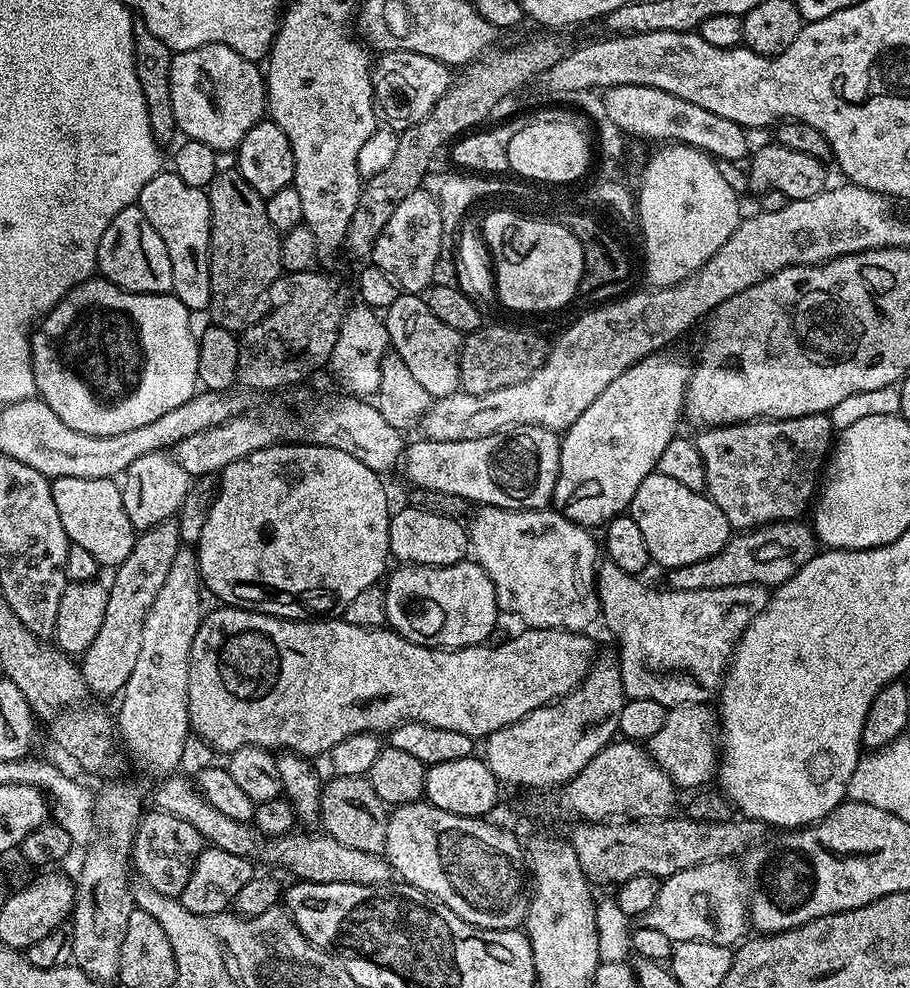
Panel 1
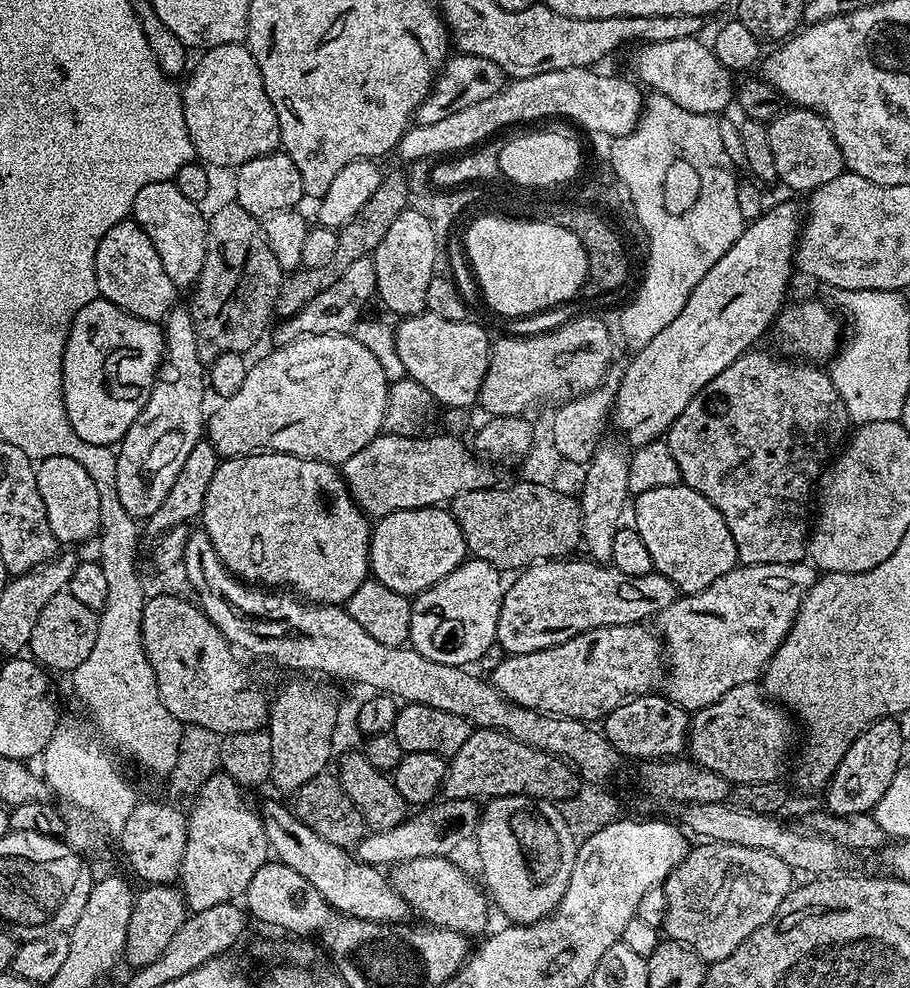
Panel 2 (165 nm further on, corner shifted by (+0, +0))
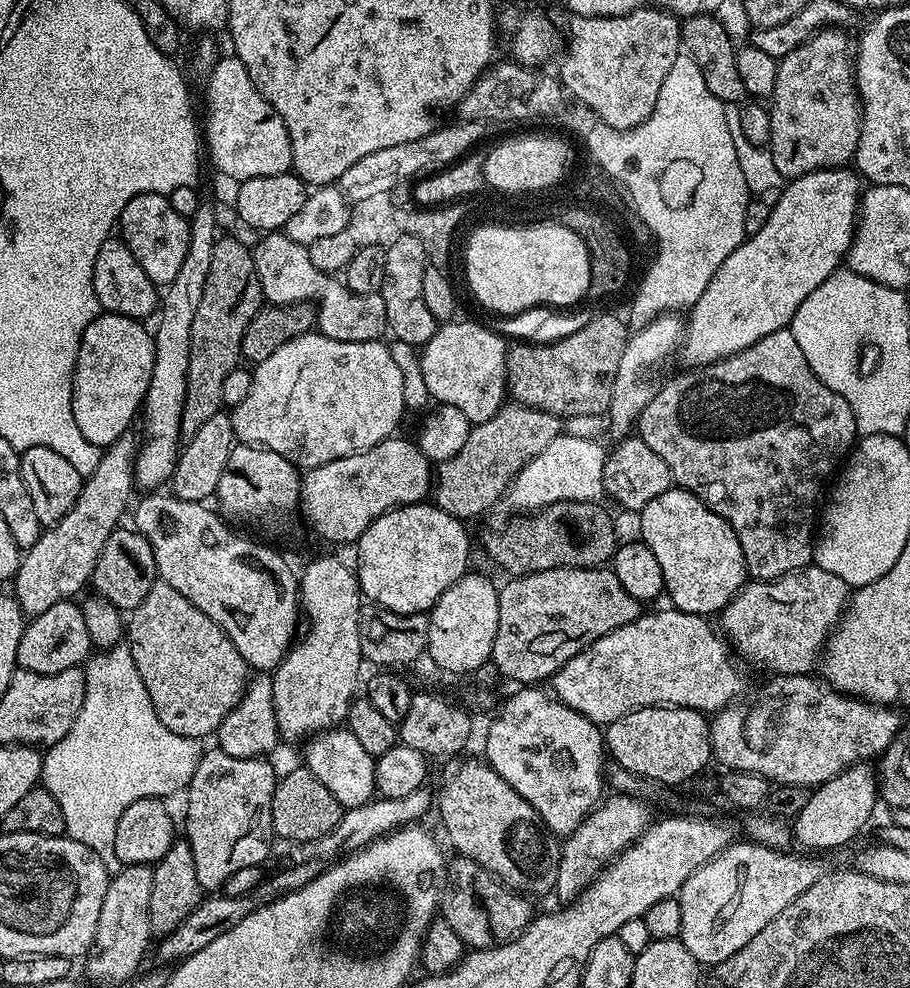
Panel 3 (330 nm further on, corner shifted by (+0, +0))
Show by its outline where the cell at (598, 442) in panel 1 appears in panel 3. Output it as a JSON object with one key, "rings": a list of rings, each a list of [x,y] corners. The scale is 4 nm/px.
{"rings":[[[845,166],[797,176],[783,185],[772,204],[770,218],[766,218],[766,226],[762,226],[758,234],[748,236],[729,254],[726,262],[718,266],[714,278],[710,278],[710,286],[702,290],[698,302],[692,305],[684,339],[678,349],[678,356],[685,360],[685,365],[701,368],[704,364],[724,360],[754,346],[754,342],[766,338],[766,334],[774,334],[774,330],[791,325],[798,306],[802,306],[802,302],[806,302],[806,298],[810,298],[810,294],[845,263],[856,234],[862,195],[860,184],[861,177]]]}

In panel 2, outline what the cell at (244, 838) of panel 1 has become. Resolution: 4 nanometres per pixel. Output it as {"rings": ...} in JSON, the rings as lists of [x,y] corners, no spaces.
{"rings":[[[431,856],[393,864],[390,868],[390,883],[394,891],[402,894],[409,909],[415,915],[416,912],[420,915],[417,917],[423,923],[433,924],[436,928],[449,928],[475,938],[488,924],[490,900],[485,889],[477,881],[476,885],[454,861],[447,856]]]}

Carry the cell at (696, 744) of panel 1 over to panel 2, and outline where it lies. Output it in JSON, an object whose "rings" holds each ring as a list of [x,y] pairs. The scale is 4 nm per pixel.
{"rings":[[[759,683],[734,686],[734,690],[726,690],[718,702],[700,709],[691,717],[686,748],[689,753],[692,751],[690,756],[693,761],[721,775],[732,786],[754,782],[771,784],[779,777],[776,775],[783,770],[784,759],[792,748],[792,724],[793,717],[781,705],[769,699]]]}

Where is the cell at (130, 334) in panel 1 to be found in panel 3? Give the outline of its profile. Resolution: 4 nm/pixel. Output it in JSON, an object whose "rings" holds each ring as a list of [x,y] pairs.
{"rings":[[[104,312],[86,326],[82,334],[82,342],[78,346],[76,373],[72,379],[72,405],[74,406],[74,422],[78,422],[78,430],[86,442],[97,444],[101,450],[129,431],[133,427],[132,419],[137,419],[144,403],[144,395],[148,392],[150,378],[156,361],[156,341],[153,333],[144,329],[145,325],[129,316],[119,316],[113,312]]]}

